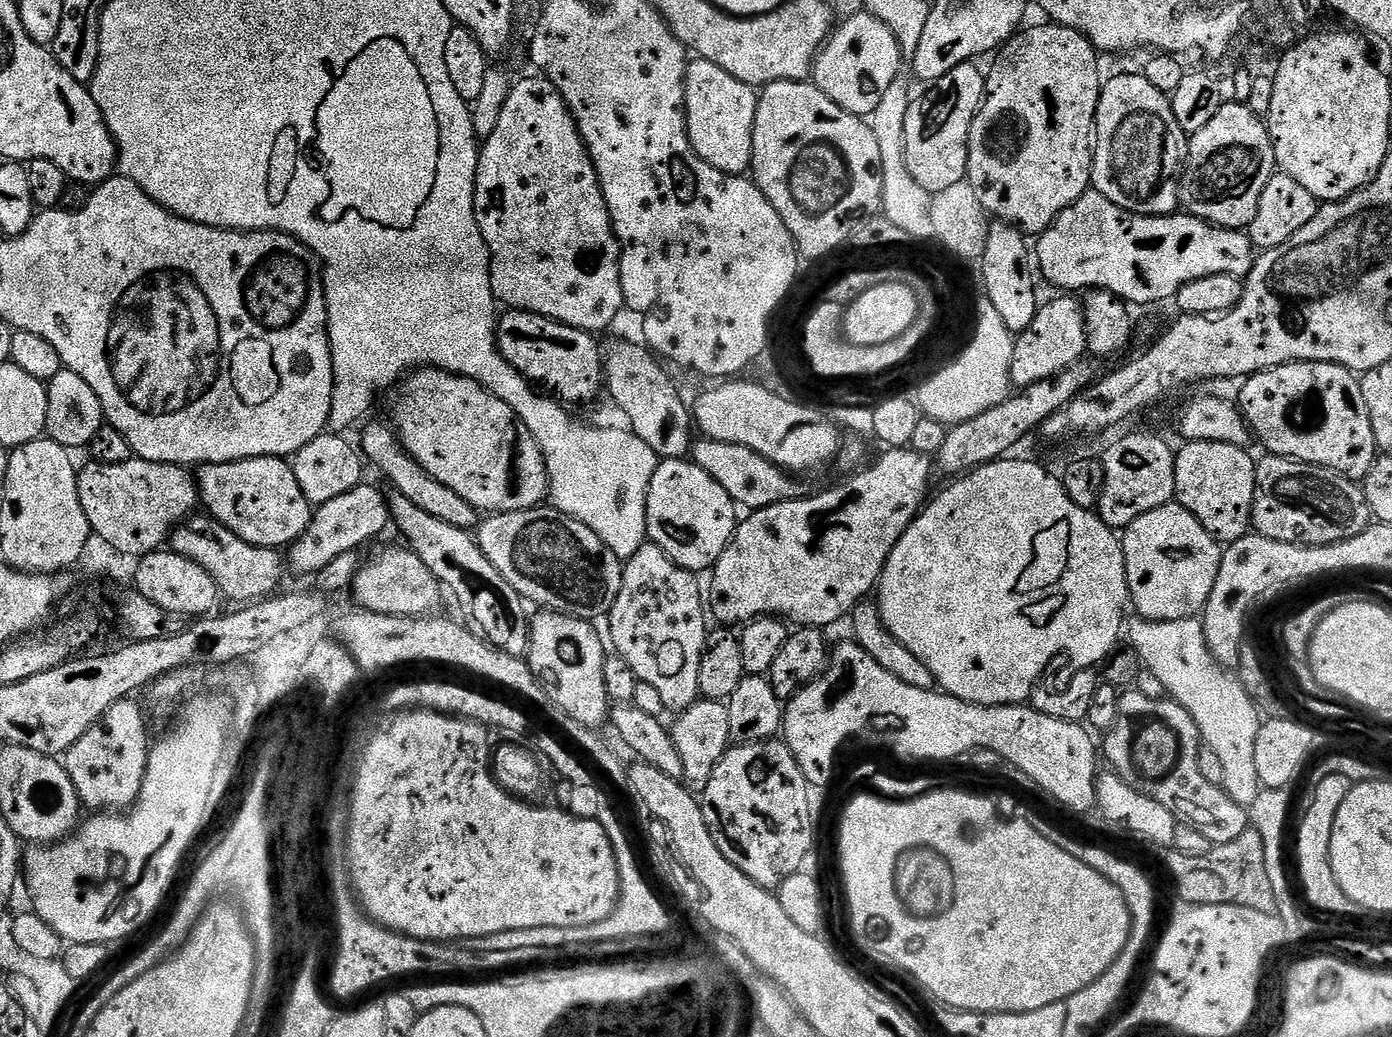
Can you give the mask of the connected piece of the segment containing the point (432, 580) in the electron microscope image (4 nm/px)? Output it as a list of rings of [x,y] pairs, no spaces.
[[[408,546],[388,548],[360,567],[360,573],[352,582],[351,591],[366,612],[388,616],[427,617],[440,604],[442,585],[426,568],[422,558]]]

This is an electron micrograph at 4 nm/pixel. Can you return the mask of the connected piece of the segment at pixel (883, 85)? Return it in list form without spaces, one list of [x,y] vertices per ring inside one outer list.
[[[865,10],[845,15],[844,21],[835,25],[812,66],[811,79],[842,110],[861,118],[871,117],[872,111],[882,102],[890,82],[902,67],[898,38],[886,22],[880,21]]]

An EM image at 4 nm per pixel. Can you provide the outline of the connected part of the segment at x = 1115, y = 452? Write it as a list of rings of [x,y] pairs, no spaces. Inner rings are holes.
[[[1132,432],[1108,448],[1104,461],[1104,486],[1098,515],[1113,530],[1125,530],[1152,510],[1173,503],[1176,495],[1176,452],[1152,432]]]

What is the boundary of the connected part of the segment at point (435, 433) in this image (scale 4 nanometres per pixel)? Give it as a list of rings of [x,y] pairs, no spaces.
[[[417,368],[400,381],[395,392],[390,420],[400,437],[400,444],[416,459],[418,466],[430,474],[430,478],[442,482],[442,486],[450,486],[458,498],[466,498],[470,506],[484,514],[521,512],[541,507],[549,499],[543,450],[530,430],[518,423],[514,410],[506,406],[502,398],[490,394],[488,388],[440,368]]]

